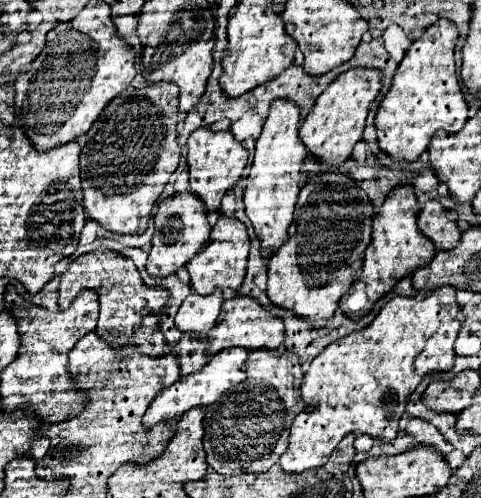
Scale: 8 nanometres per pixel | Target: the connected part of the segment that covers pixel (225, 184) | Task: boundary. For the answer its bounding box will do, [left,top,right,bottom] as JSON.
[187,127,247,211]

